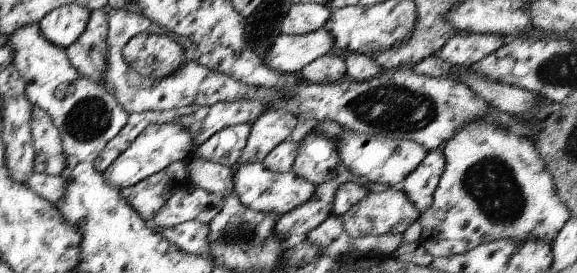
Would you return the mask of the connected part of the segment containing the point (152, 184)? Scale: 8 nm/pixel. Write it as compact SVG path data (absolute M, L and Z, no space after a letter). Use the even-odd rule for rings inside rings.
M181 160L136 185L120 190L120 197L138 211L144 222L151 224L166 201L192 183L188 175L188 162Z

